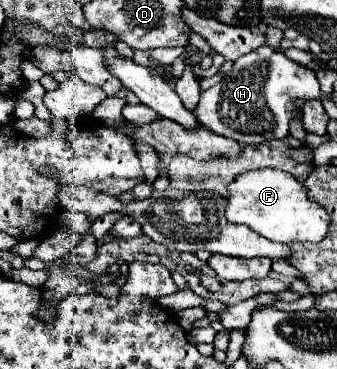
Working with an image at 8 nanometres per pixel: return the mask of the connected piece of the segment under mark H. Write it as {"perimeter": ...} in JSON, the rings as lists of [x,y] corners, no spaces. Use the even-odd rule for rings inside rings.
{"perimeter":[[[263,45],[237,59],[233,69],[217,85],[203,91],[197,111],[193,113],[197,115],[197,123],[205,129],[243,145],[257,145],[285,139],[289,135],[289,123],[295,117],[297,99],[319,99],[315,71]]]}

